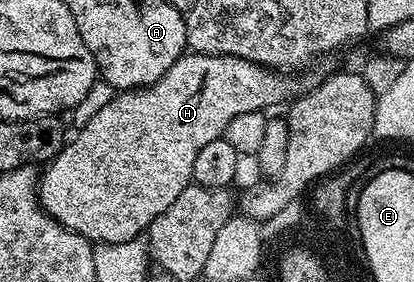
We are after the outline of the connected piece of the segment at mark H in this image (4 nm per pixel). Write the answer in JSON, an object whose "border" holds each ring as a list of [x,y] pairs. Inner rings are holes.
{"border":[[[190,51],[184,52],[183,56],[177,59],[177,63],[173,63],[173,67],[169,67],[169,71],[165,71],[165,75],[161,75],[161,79],[157,79],[157,83],[144,85],[142,89],[129,89],[116,92],[114,94],[115,98],[112,101],[105,102],[84,123],[83,130],[72,141],[70,138],[64,144],[60,153],[42,170],[39,178],[40,205],[42,205],[43,210],[56,223],[64,225],[69,231],[81,234],[82,237],[86,237],[92,243],[125,243],[126,241],[133,240],[135,237],[144,236],[147,230],[150,229],[153,219],[157,219],[157,215],[161,215],[161,211],[165,211],[165,207],[169,207],[169,203],[173,203],[173,199],[177,199],[177,195],[181,195],[181,191],[185,191],[185,187],[192,184],[193,163],[197,159],[197,154],[201,151],[201,147],[206,147],[208,143],[220,140],[225,127],[229,127],[229,123],[233,123],[233,119],[237,119],[237,115],[267,111],[270,110],[270,105],[279,105],[283,100],[286,102],[292,96],[290,93],[295,89],[295,81],[291,77],[294,76],[288,75],[283,71],[268,69],[266,65],[254,65],[253,62],[246,61],[240,57],[209,55],[208,53],[193,53]]]}

